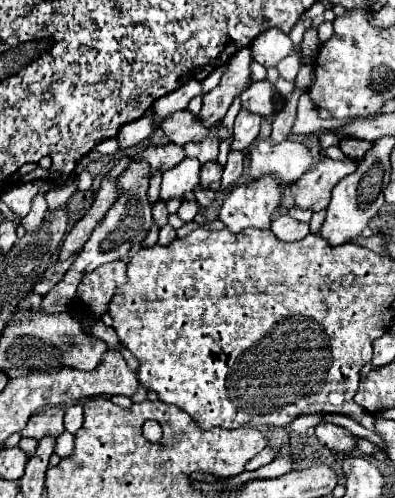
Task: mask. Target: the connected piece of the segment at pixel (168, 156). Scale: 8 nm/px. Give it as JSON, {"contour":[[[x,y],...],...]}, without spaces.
{"contour":[[[175,144],[151,146],[151,148],[143,150],[143,152],[139,152],[135,158],[149,162],[151,164],[151,172],[169,170],[171,166],[179,164],[179,160],[183,160],[183,148],[175,146]]]}

